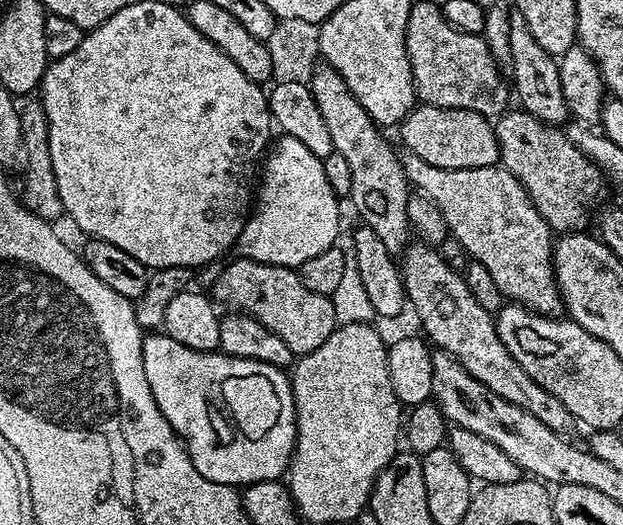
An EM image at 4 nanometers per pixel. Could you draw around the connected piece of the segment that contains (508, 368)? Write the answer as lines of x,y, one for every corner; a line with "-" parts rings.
428,243
415,244
409,244
402,253
402,272
406,301
410,309
416,312
416,317
424,328
423,336
436,349
444,349
451,357
456,357
458,363
462,363
462,367
466,367
466,371
470,371
474,379
490,387
494,395
502,395
502,399
542,419
542,423
546,423
546,427
554,432
563,434
564,429
574,425
572,413
566,411
566,407
562,407
562,403
558,403
558,399
554,399
550,391
534,383
534,379
530,379
530,375
522,371
522,367
518,367
518,359
514,359
514,355
506,351
498,335
493,314
478,307
463,276
448,266
446,258
440,257
441,250

